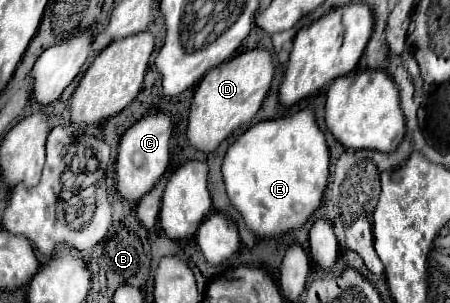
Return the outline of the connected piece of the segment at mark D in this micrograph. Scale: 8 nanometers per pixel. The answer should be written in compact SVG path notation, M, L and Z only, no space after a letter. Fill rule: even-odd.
M248 49L224 65L210 69L200 81L188 117L186 135L192 147L202 151L214 151L234 129L250 123L260 109L274 77L274 61L266 49Z

